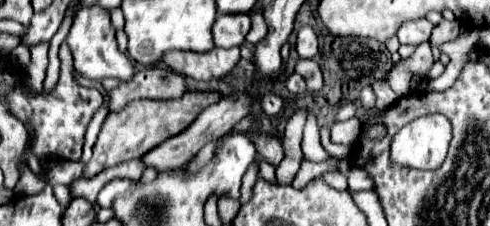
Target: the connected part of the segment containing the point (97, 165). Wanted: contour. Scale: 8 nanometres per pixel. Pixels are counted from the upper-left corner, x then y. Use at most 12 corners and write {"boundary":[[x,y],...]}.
{"boundary":[[220,93],[138,99],[108,113],[84,177],[138,159]]}

